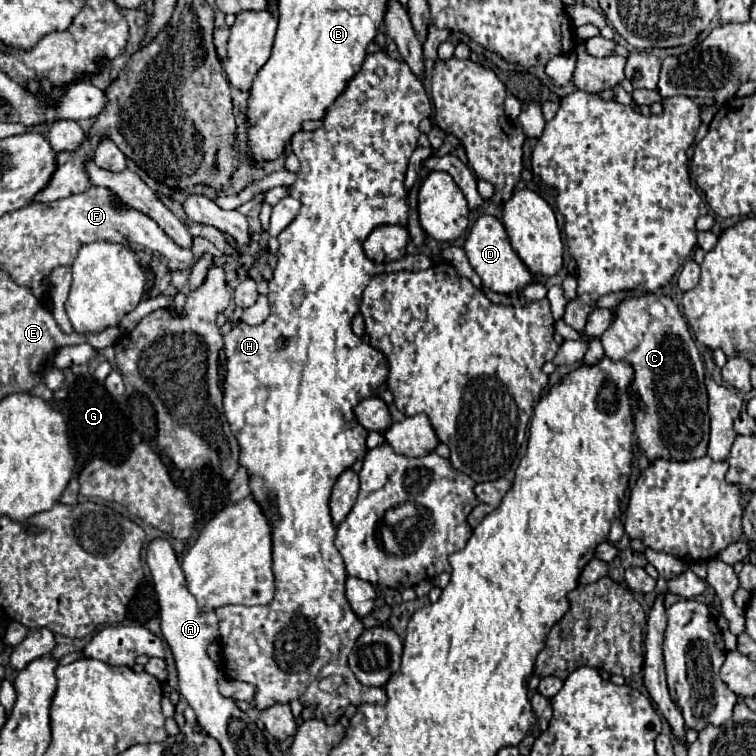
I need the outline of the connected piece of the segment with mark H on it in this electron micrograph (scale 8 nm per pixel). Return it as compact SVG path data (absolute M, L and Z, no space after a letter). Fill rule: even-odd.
M374 52L368 54L364 60L364 66L360 68L360 72L348 82L346 90L334 100L334 104L326 110L324 118L322 118L322 126L316 130L300 130L292 136L292 150L300 160L300 170L296 172L296 182L292 186L288 186L290 196L298 198L302 202L302 208L296 216L296 220L278 236L280 240L280 248L278 248L278 264L274 270L274 278L270 280L270 292L268 292L268 302L270 302L270 316L260 324L260 326L248 326L244 322L240 322L234 330L230 330L224 336L224 350L226 350L226 376L224 376L224 416L232 428L232 434L236 436L238 444L240 444L240 466L244 466L250 474L250 488L252 488L252 496L256 498L256 502L262 506L264 514L270 518L272 524L272 560L274 560L274 576L276 576L276 594L274 600L266 606L258 606L258 608L250 608L250 606L222 606L216 610L216 616L220 620L220 638L224 644L222 650L222 664L224 664L224 672L230 680L240 680L240 682L248 682L256 688L254 698L252 698L252 706L256 710L266 710L274 704L288 704L290 700L300 700L304 702L304 706L316 704L316 718L324 720L326 724L334 724L338 722L338 718L344 714L348 704L384 704L386 702L386 692L384 688L370 688L360 684L354 674L348 668L348 654L354 646L354 642L358 640L358 636L364 632L364 626L360 622L360 618L352 612L350 604L346 602L344 596L344 580L346 580L346 572L344 572L344 562L340 552L334 546L334 538L336 538L336 528L332 524L332 516L330 516L330 508L328 508L328 500L330 500L330 492L332 486L336 482L336 478L350 468L356 460L364 458L366 454L366 436L368 432L358 424L358 420L354 418L354 406L362 400L368 398L376 392L376 388L380 384L386 382L388 376L388 360L380 350L374 350L370 344L364 344L358 336L354 336L350 322L354 318L354 314L360 308L360 300L362 300L362 292L368 286L368 282L382 272L418 272L422 266L426 268L428 264L432 264L426 256L416 254L416 256L404 256L402 260L396 262L388 262L388 264L376 264L372 260L366 258L362 244L368 238L368 234L374 230L374 226L382 226L382 224L398 224L398 226L406 226L406 216L408 216L408 204L406 204L406 186L404 186L404 178L406 178L406 166L408 160L412 156L412 152L418 146L418 124L424 118L430 118L432 114L432 104L430 98L424 90L424 84L410 72L410 68L406 66L406 62L394 60L390 58L386 52ZM328 680L330 690L322 688L322 682Z

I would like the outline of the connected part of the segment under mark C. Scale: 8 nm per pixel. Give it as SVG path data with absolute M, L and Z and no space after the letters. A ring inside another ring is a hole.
M648 294L626 300L616 306L616 318L606 334L600 336L604 352L610 360L628 362L634 370L630 392L642 400L644 408L634 412L634 434L648 460L690 460L706 454L710 416L704 386L704 364L672 298L664 294ZM660 302L666 308L664 318L654 318L650 306Z

